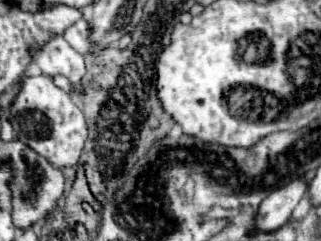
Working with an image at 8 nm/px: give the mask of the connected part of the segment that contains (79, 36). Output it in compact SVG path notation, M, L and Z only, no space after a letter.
M84 16L82 20L78 20L76 24L72 24L66 32L64 32L64 38L80 52L80 54L86 54L92 50L92 44L88 40L88 34L90 34L90 28L88 28L88 16Z

